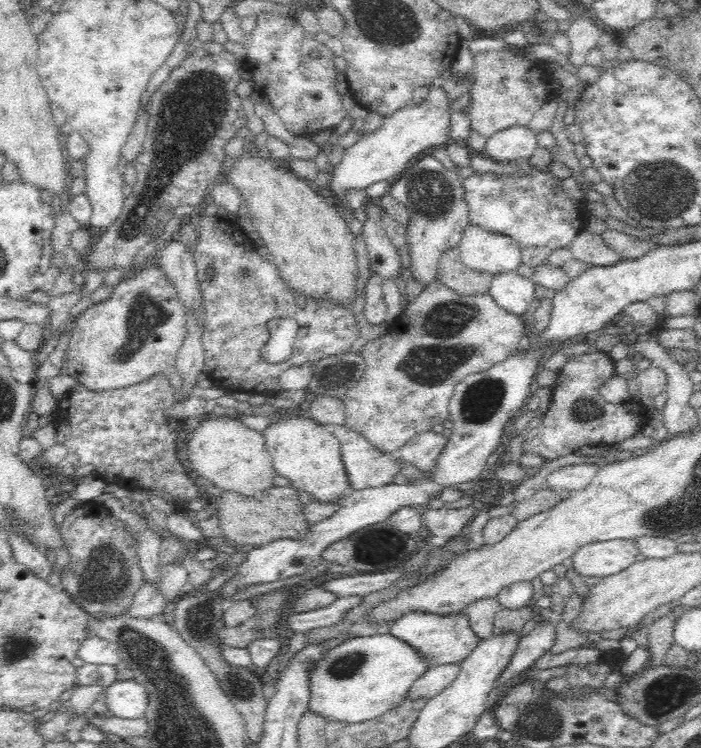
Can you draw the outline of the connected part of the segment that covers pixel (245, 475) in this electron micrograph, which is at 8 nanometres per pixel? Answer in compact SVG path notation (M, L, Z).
M238 416L206 417L190 432L187 455L193 475L204 478L208 484L220 490L242 496L258 497L264 490L272 488L272 480L277 475L272 468L271 454L267 451L263 434L246 427Z

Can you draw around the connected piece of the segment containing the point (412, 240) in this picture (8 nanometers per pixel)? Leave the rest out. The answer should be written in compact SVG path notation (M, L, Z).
M425 154L415 160L396 182L391 183L388 193L410 211L407 244L412 279L420 281L420 285L426 288L437 280L442 253L459 248L464 230L470 226L462 179L447 170L436 158Z

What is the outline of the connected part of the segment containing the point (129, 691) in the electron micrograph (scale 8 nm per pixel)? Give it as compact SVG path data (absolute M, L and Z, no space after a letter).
M118 679L105 693L108 711L117 718L142 718L148 710L148 691L134 679Z

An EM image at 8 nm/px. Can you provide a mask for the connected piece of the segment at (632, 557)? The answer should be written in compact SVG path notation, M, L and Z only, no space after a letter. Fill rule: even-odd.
M616 539L583 546L572 556L580 577L602 579L626 570L637 562L638 547L633 540Z

